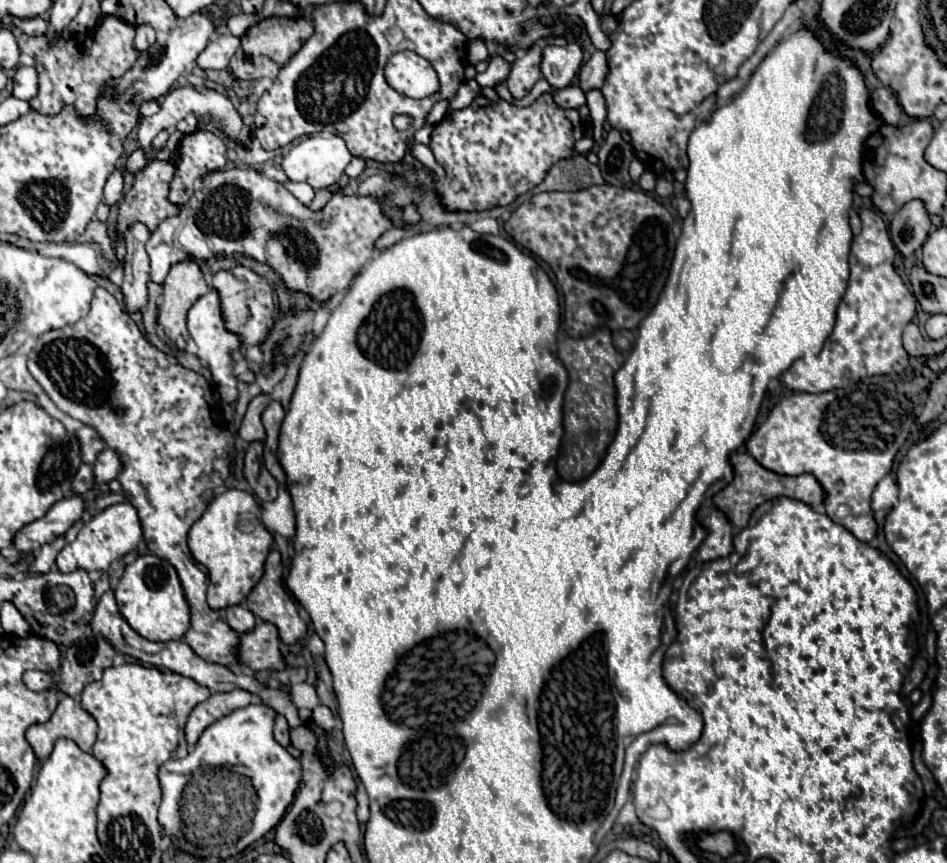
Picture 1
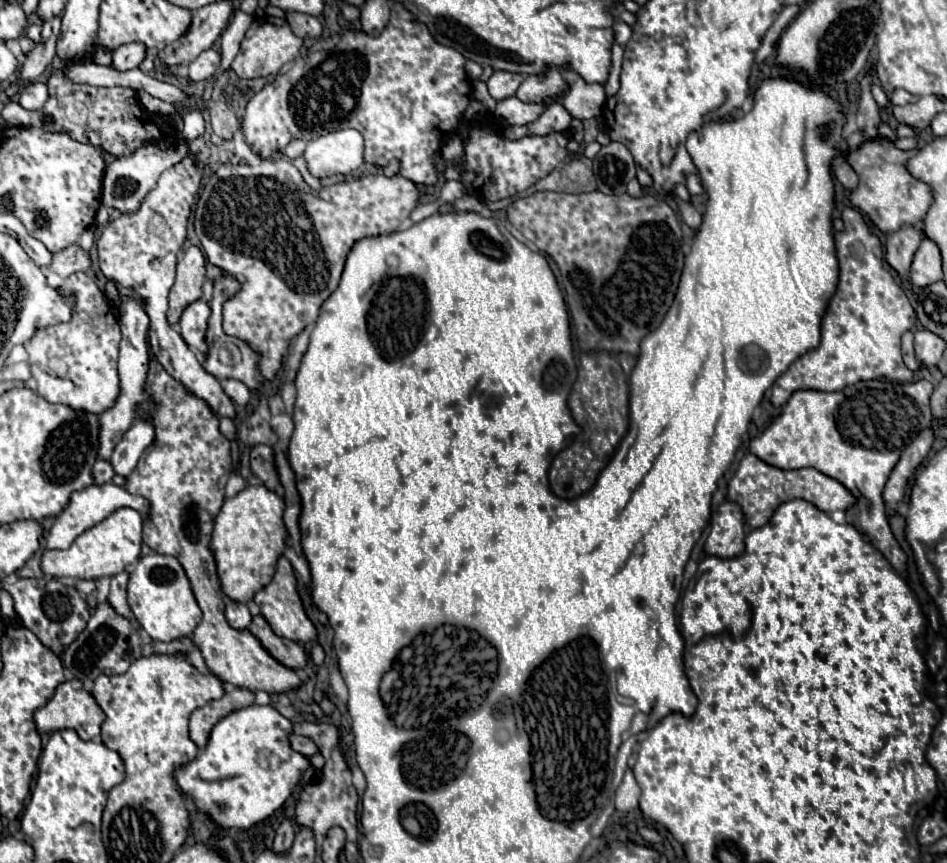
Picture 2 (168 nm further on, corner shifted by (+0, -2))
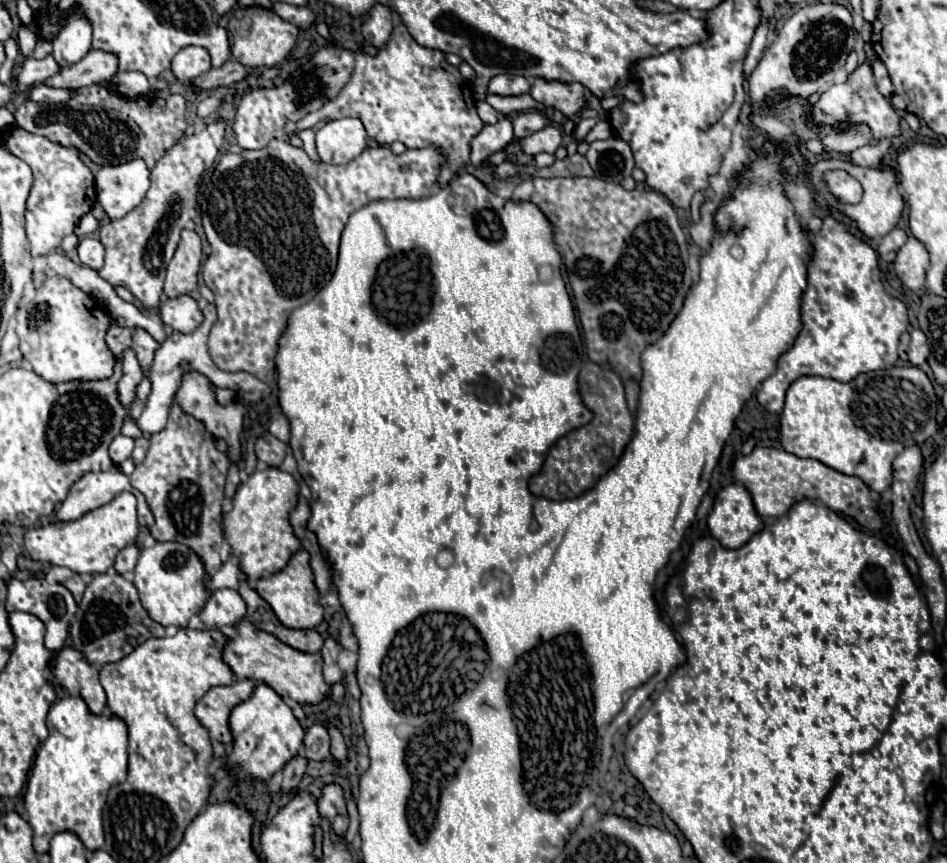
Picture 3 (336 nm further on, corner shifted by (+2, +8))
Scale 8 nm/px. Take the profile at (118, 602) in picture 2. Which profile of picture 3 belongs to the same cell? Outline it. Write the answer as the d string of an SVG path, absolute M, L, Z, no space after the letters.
M135 545L125 547L125 549L117 555L117 561L115 561L115 573L123 575L123 577L131 577L133 569L135 569L135 563L137 563L137 553L139 553L139 549L137 549Z

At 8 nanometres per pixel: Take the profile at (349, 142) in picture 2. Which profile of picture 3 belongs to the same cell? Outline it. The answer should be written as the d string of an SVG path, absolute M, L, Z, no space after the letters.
M335 119L317 129L317 153L323 163L349 163L367 147L367 135L359 119Z

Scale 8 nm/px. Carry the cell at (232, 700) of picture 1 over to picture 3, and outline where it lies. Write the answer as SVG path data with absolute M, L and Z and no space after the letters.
M233 676L232 684L225 687L211 687L203 699L195 707L197 721L207 729L211 741L215 743L231 743L229 733L229 713L231 709L249 699L255 683L249 679L237 679Z

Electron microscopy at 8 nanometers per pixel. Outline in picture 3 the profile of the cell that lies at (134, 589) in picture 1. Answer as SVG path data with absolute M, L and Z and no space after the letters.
M175 541L155 543L153 547L141 549L133 571L133 583L139 591L139 599L145 611L163 627L187 627L189 617L205 607L209 595L203 587L203 577L205 573L199 557L187 545Z

